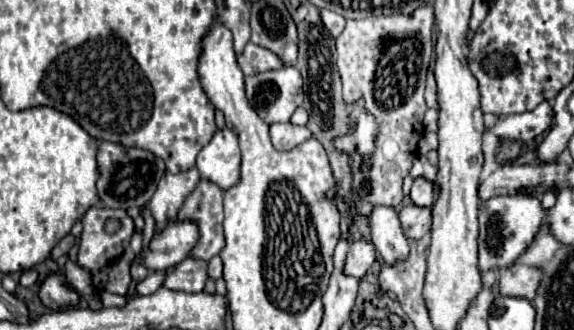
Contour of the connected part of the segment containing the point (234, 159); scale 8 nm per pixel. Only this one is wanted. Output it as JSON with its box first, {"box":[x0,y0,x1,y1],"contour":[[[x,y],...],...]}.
{"box":[196,128,240,190],"contour":[[[228,128],[216,130],[212,140],[200,150],[196,166],[202,178],[218,184],[222,190],[234,186],[240,178],[240,150],[236,134]]]}

